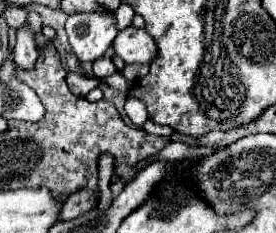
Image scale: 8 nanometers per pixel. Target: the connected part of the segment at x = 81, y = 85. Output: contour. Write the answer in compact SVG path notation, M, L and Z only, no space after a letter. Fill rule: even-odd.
M69 72L66 82L70 91L77 97L86 97L86 95L98 87L103 80L98 78L87 78L76 73Z

